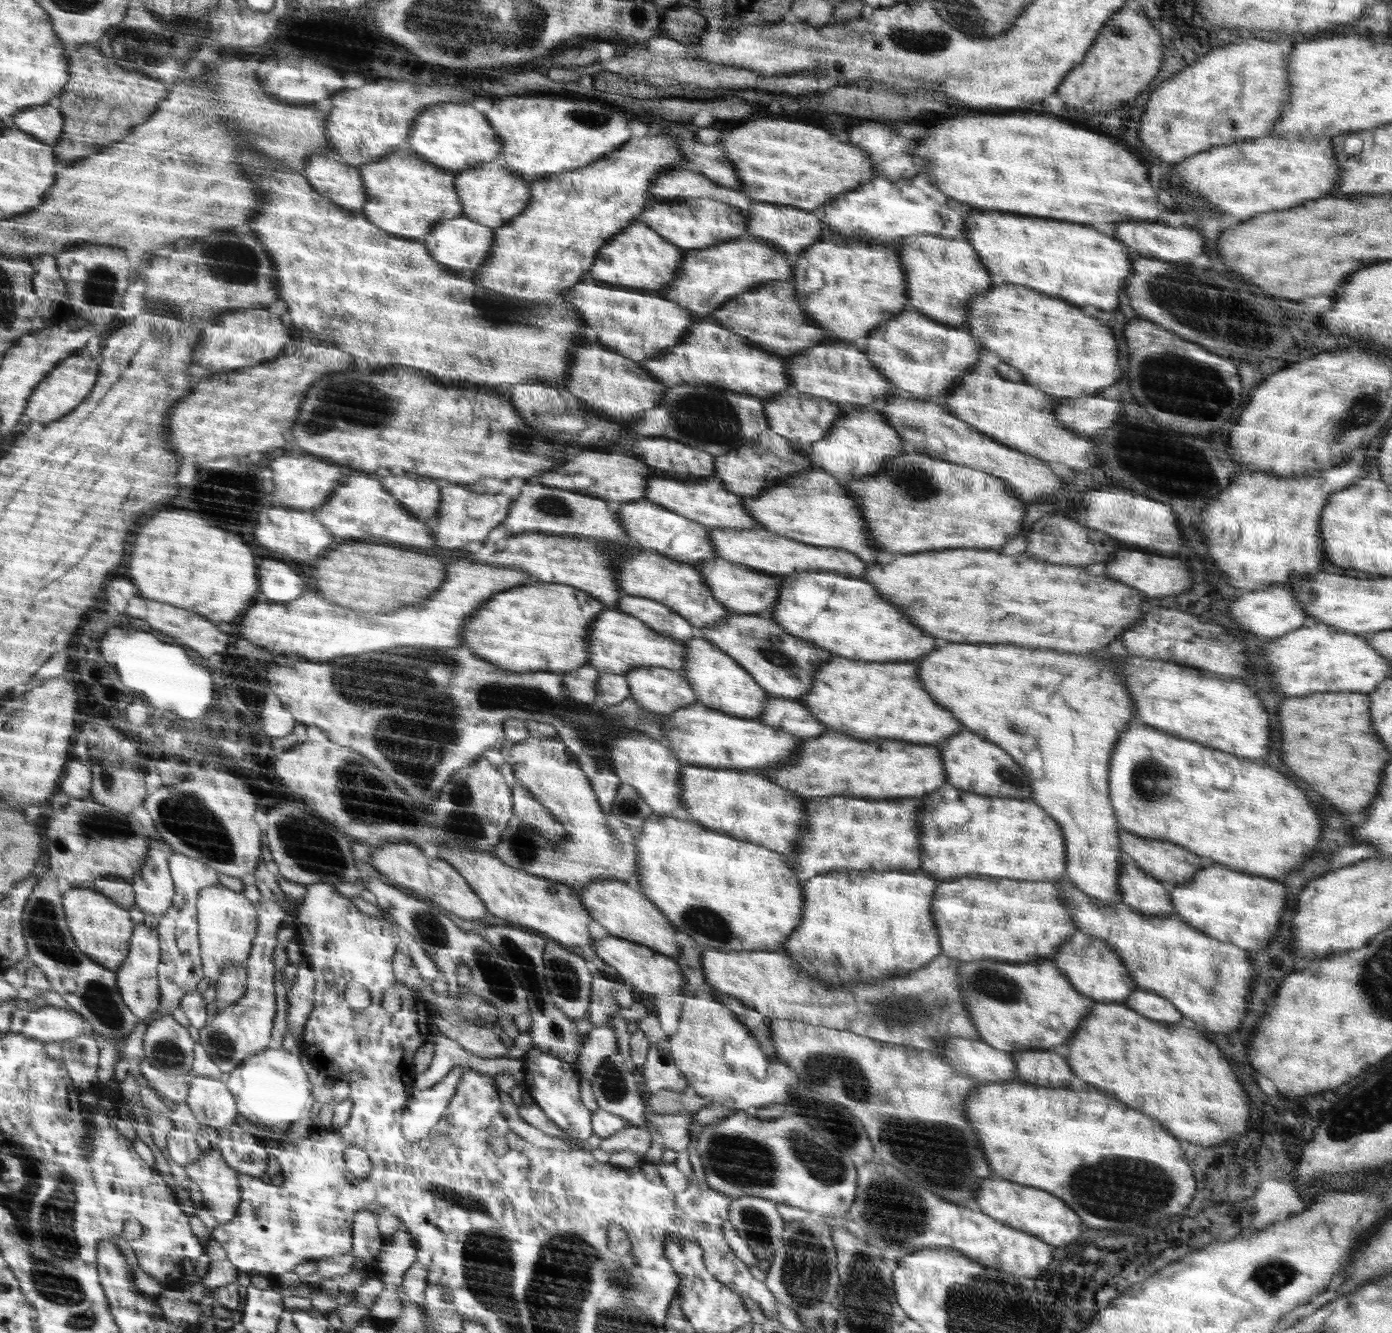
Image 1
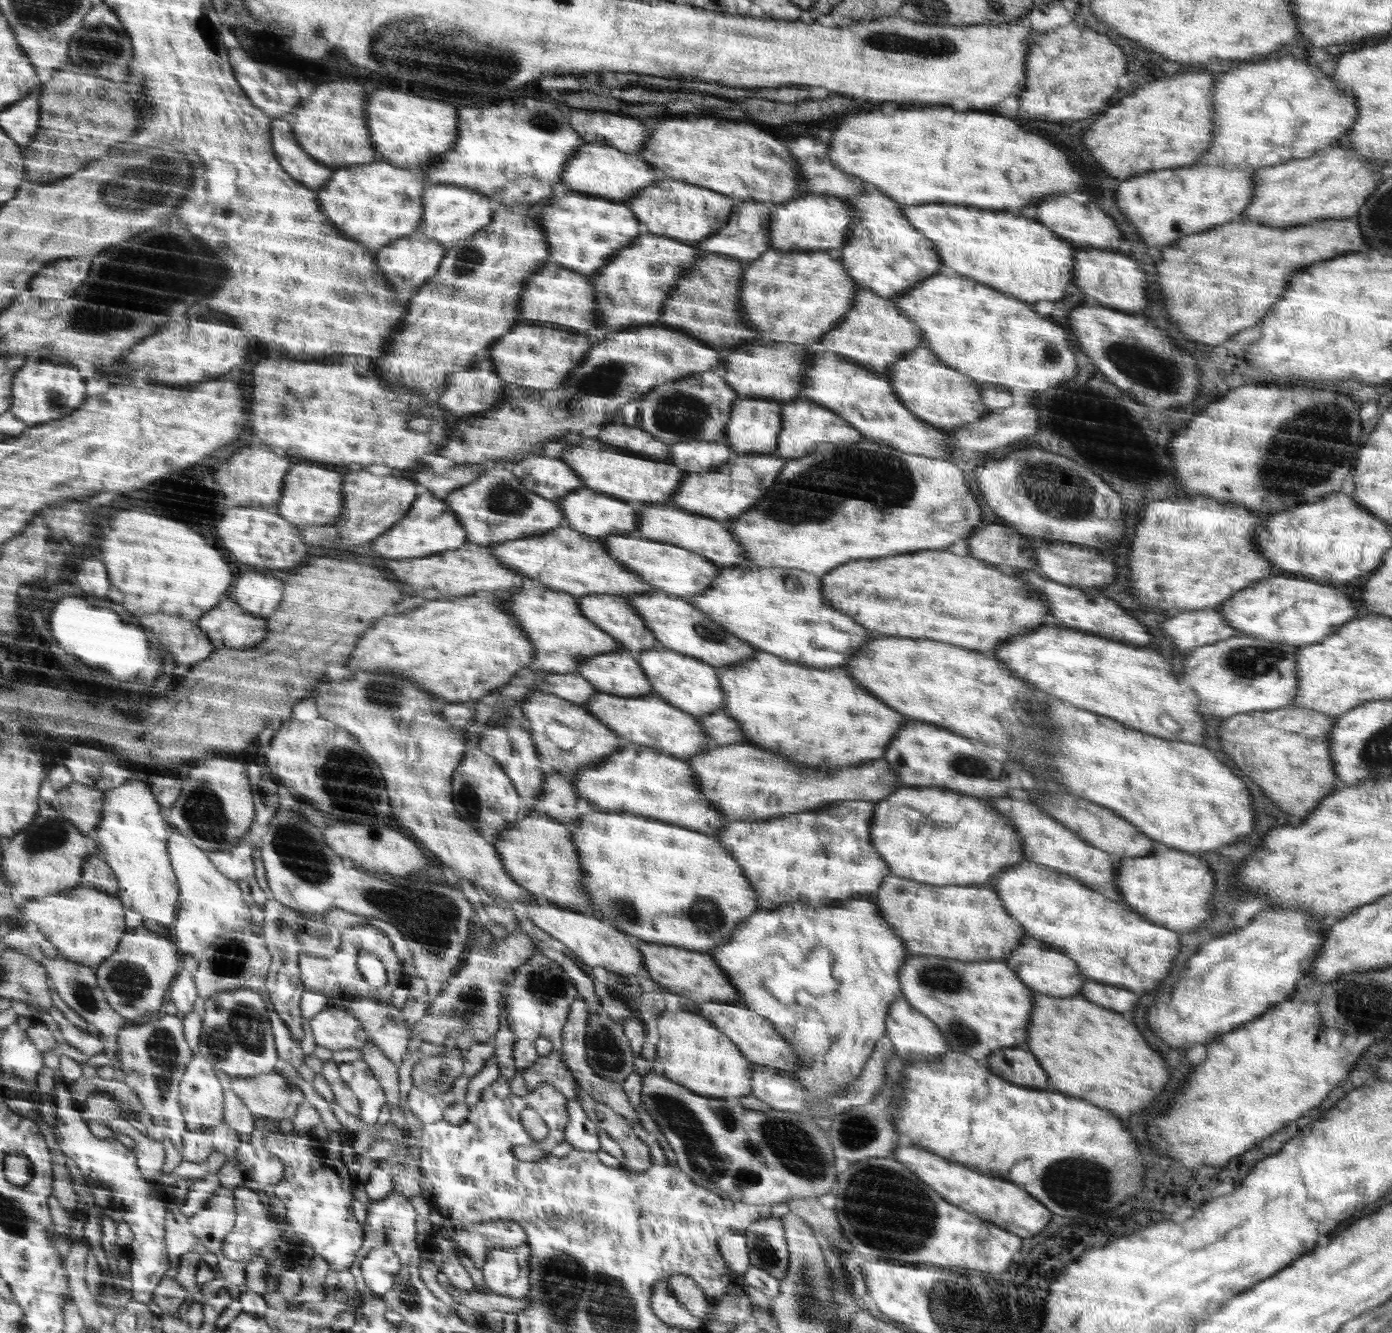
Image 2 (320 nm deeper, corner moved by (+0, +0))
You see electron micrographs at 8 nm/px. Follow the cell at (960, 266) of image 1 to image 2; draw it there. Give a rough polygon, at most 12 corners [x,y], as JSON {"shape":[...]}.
{"shape":[[873,189],[839,252],[858,288],[893,299],[940,272],[929,237]]}

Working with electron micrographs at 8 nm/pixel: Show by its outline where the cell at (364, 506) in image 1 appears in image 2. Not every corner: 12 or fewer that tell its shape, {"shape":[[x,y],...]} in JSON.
{"shape":[[296,464],[274,509],[301,527],[334,522],[342,474]]}

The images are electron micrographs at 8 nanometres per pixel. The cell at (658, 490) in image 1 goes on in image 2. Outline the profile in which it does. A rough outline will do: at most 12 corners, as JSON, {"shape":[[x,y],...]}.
{"shape":[[592,435],[560,458],[587,489],[671,504],[686,471]]}

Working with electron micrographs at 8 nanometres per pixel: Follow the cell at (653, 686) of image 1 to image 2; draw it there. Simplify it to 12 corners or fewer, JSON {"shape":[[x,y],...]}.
{"shape":[[625,649],[588,657],[576,672],[601,693],[653,690]]}

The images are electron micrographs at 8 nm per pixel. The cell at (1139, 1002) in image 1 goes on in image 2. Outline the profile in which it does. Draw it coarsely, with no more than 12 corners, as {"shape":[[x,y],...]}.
{"shape":[[1090,979],[1078,996],[1094,1004],[1126,1012],[1136,992]]}

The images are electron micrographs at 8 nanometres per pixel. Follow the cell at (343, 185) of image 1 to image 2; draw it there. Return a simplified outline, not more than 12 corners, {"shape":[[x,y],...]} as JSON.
{"shape":[[272,119],[272,143],[294,180],[320,191],[334,169],[302,150],[290,119]]}

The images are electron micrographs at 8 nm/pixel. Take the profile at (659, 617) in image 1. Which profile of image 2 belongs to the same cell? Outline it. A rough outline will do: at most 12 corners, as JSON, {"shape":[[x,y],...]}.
{"shape":[[592,593],[581,611],[635,657],[659,647],[628,597]]}

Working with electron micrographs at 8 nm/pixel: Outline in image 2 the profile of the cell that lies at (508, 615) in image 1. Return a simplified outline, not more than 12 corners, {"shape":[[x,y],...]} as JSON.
{"shape":[[520,588],[384,616],[348,674],[478,702],[534,658]]}

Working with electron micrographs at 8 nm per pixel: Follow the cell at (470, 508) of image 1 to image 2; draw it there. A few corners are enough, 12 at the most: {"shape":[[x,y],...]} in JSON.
{"shape":[[424,491],[366,548],[420,558],[462,547],[468,533],[444,499]]}

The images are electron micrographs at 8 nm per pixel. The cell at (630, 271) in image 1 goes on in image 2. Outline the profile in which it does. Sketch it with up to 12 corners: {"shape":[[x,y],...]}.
{"shape":[[549,196],[548,260],[594,276],[642,234],[624,202]]}

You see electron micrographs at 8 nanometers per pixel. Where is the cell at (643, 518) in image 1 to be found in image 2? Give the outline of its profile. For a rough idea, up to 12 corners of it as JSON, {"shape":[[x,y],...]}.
{"shape":[[594,490],[556,500],[590,537],[637,531],[637,505]]}

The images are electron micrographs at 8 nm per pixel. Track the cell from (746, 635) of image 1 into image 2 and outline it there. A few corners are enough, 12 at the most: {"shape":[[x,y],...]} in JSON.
{"shape":[[658,590],[624,597],[661,648],[737,665],[758,651]]}

